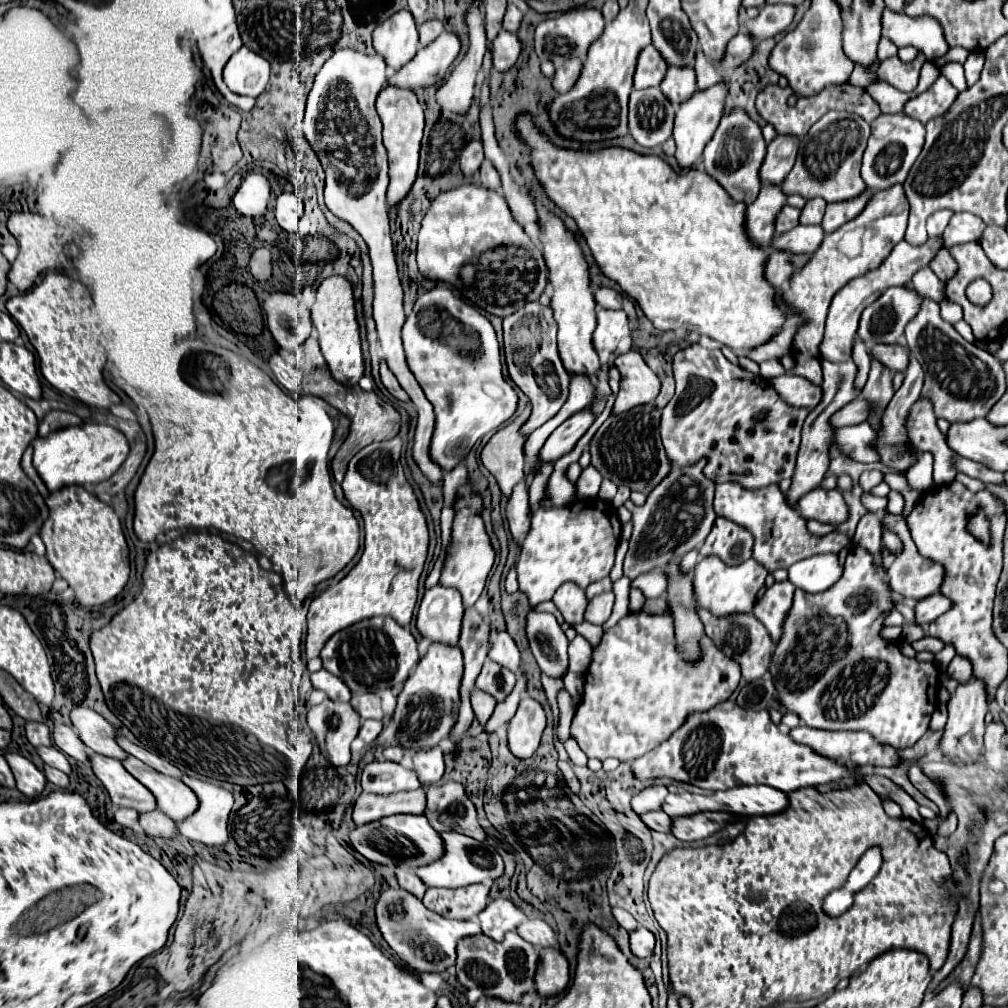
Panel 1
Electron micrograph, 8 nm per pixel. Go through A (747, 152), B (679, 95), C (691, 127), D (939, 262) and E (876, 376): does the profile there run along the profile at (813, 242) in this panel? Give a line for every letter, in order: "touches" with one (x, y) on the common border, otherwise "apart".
A: apart
B: apart
C: apart
D: apart
E: apart

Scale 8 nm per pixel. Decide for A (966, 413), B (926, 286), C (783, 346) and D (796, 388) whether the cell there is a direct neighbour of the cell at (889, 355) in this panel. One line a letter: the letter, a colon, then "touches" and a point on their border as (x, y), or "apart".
A: touches (908, 348)
B: apart
C: apart
D: apart

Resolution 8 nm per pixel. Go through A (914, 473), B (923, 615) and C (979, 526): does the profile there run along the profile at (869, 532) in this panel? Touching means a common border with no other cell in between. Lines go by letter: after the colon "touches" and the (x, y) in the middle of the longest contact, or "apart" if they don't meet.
A: apart
B: apart
C: apart

